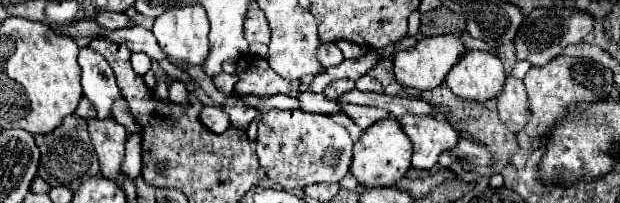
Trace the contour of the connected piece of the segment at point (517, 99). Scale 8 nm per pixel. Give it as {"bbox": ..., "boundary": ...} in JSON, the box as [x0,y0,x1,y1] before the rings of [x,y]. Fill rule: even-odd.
{"bbox":[498,74,528,130],"boundary":[[[512,74],[506,78],[506,86],[498,96],[498,116],[504,122],[512,122],[516,130],[522,130],[528,122],[528,96],[522,80]]]}

